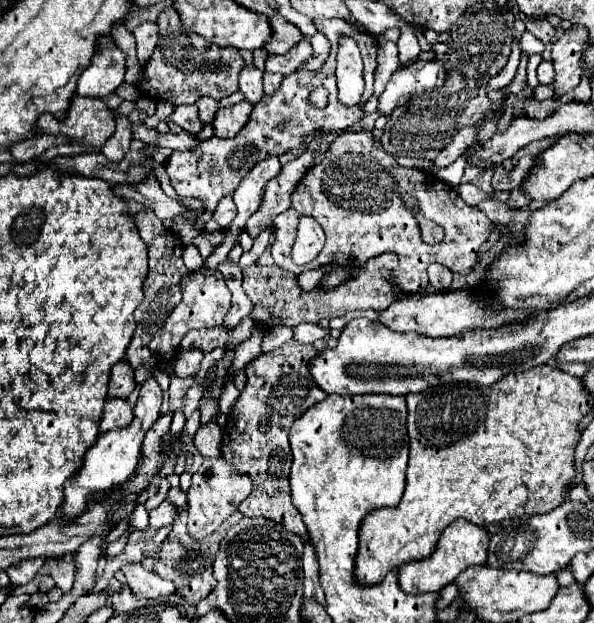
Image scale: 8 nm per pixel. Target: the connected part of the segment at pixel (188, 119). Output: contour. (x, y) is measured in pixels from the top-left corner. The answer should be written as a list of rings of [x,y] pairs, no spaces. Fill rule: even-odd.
[[[177,106],[175,112],[165,122],[175,122],[191,134],[199,134],[203,130],[203,122],[197,114],[197,106]]]

